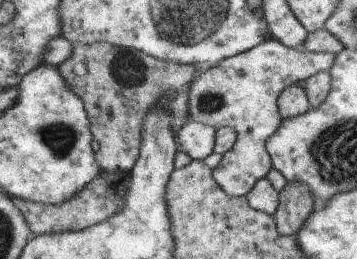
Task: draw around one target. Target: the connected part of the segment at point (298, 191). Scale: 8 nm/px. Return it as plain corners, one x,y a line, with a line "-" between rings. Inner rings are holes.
289,182
279,192
280,206
275,214
280,236
298,236
308,217
314,212
314,196
302,182

